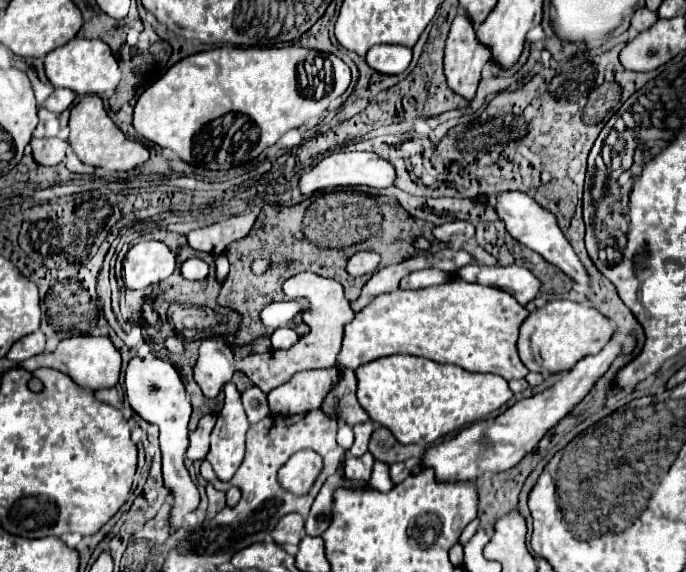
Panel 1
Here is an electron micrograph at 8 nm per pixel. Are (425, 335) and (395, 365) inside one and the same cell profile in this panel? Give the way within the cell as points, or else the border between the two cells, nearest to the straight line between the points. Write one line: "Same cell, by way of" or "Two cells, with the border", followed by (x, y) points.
Two cells, with the border (354, 371), (367, 362), (395, 354), (415, 355), (434, 360), (439, 364), (460, 366), (468, 370)

